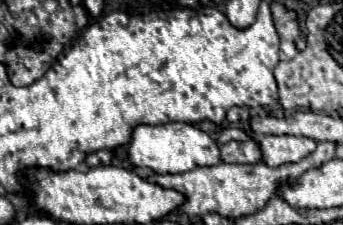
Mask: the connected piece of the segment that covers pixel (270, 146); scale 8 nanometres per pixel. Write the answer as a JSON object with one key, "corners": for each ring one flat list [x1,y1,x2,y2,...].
{"corners":[[262,135,258,137,258,145,262,151,262,161,268,167,298,163,316,149,314,139,290,137,290,135]]}

